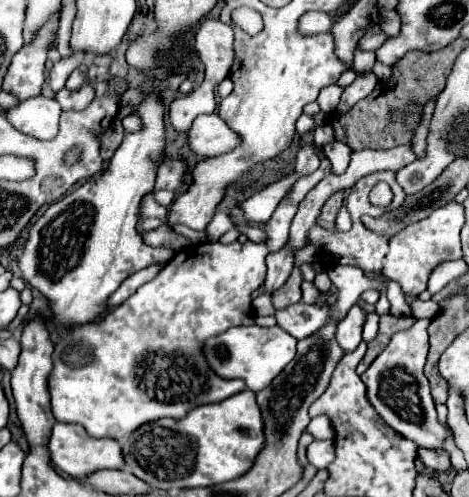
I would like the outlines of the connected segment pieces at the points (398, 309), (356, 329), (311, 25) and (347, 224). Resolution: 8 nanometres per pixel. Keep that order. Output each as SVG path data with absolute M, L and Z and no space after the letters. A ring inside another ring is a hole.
M389 281L387 299L389 299L389 303L391 303L391 315L395 315L395 317L411 317L409 303L405 301L405 295L403 295L403 291L401 291L399 283Z
M353 305L347 317L337 325L337 331L335 331L335 339L343 349L343 353L351 353L361 343L363 323L365 323L365 311Z
M307 11L299 19L299 33L303 35L317 35L317 33L327 33L331 29L331 17L321 11Z
M344 203L341 209L339 210L339 213L336 218L336 229L342 232L346 232L347 230L350 230L351 226L351 218L348 213L348 209Z

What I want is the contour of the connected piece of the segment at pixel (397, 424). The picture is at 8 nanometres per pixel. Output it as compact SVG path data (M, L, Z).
M419 319L411 329L399 331L391 337L383 353L361 375L367 387L367 399L379 417L395 429L401 437L415 441L421 447L439 449L447 437L447 429L439 425L435 403L429 393L429 383L423 375L423 365L429 350L428 327L430 319Z

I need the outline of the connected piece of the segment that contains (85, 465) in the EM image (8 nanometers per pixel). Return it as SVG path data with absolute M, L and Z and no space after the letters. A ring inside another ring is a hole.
M55 423L53 429L51 429L51 435L49 435L49 441L47 441L47 449L49 449L51 463L59 471L63 471L63 473L67 473L75 479L87 477L89 473L99 471L99 469L121 469L123 467L121 445L115 439L95 439L95 437L91 437L91 435L87 435L87 431L81 425Z

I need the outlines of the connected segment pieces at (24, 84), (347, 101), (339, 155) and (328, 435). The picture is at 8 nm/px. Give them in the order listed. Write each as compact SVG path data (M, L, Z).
M57 17L47 23L31 45L25 45L15 53L9 71L3 81L3 89L13 93L19 99L31 99L41 95L45 83L45 61L47 61L47 45L53 41L57 33Z
M369 73L369 75L357 75L357 79L349 87L343 89L341 101L337 105L337 113L339 115L347 113L357 101L365 99L375 89L375 85L377 85L377 77L373 73Z
M333 141L332 143L324 146L324 153L331 161L333 173L342 174L345 172L349 165L350 156L352 153L351 149L346 144L340 141Z
M315 417L315 419L311 419L311 423L307 427L307 433L311 433L313 439L317 439L317 441L333 439L333 427L331 427L327 417Z

